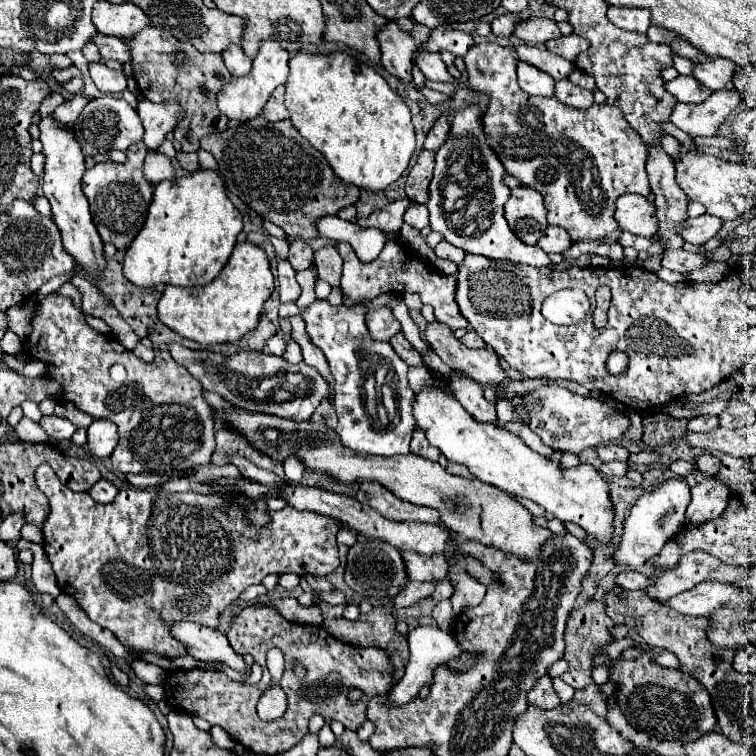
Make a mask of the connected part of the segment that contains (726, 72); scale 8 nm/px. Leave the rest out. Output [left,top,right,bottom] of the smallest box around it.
[692,57,736,91]

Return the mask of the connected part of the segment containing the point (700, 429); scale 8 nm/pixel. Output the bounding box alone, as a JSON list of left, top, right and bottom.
[688,415,718,433]

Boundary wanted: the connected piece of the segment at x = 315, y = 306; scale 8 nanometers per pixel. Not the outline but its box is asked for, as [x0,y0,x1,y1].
[279,301,416,457]

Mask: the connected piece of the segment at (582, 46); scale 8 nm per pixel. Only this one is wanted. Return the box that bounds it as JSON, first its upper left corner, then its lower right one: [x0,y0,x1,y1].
[546,33,590,61]

